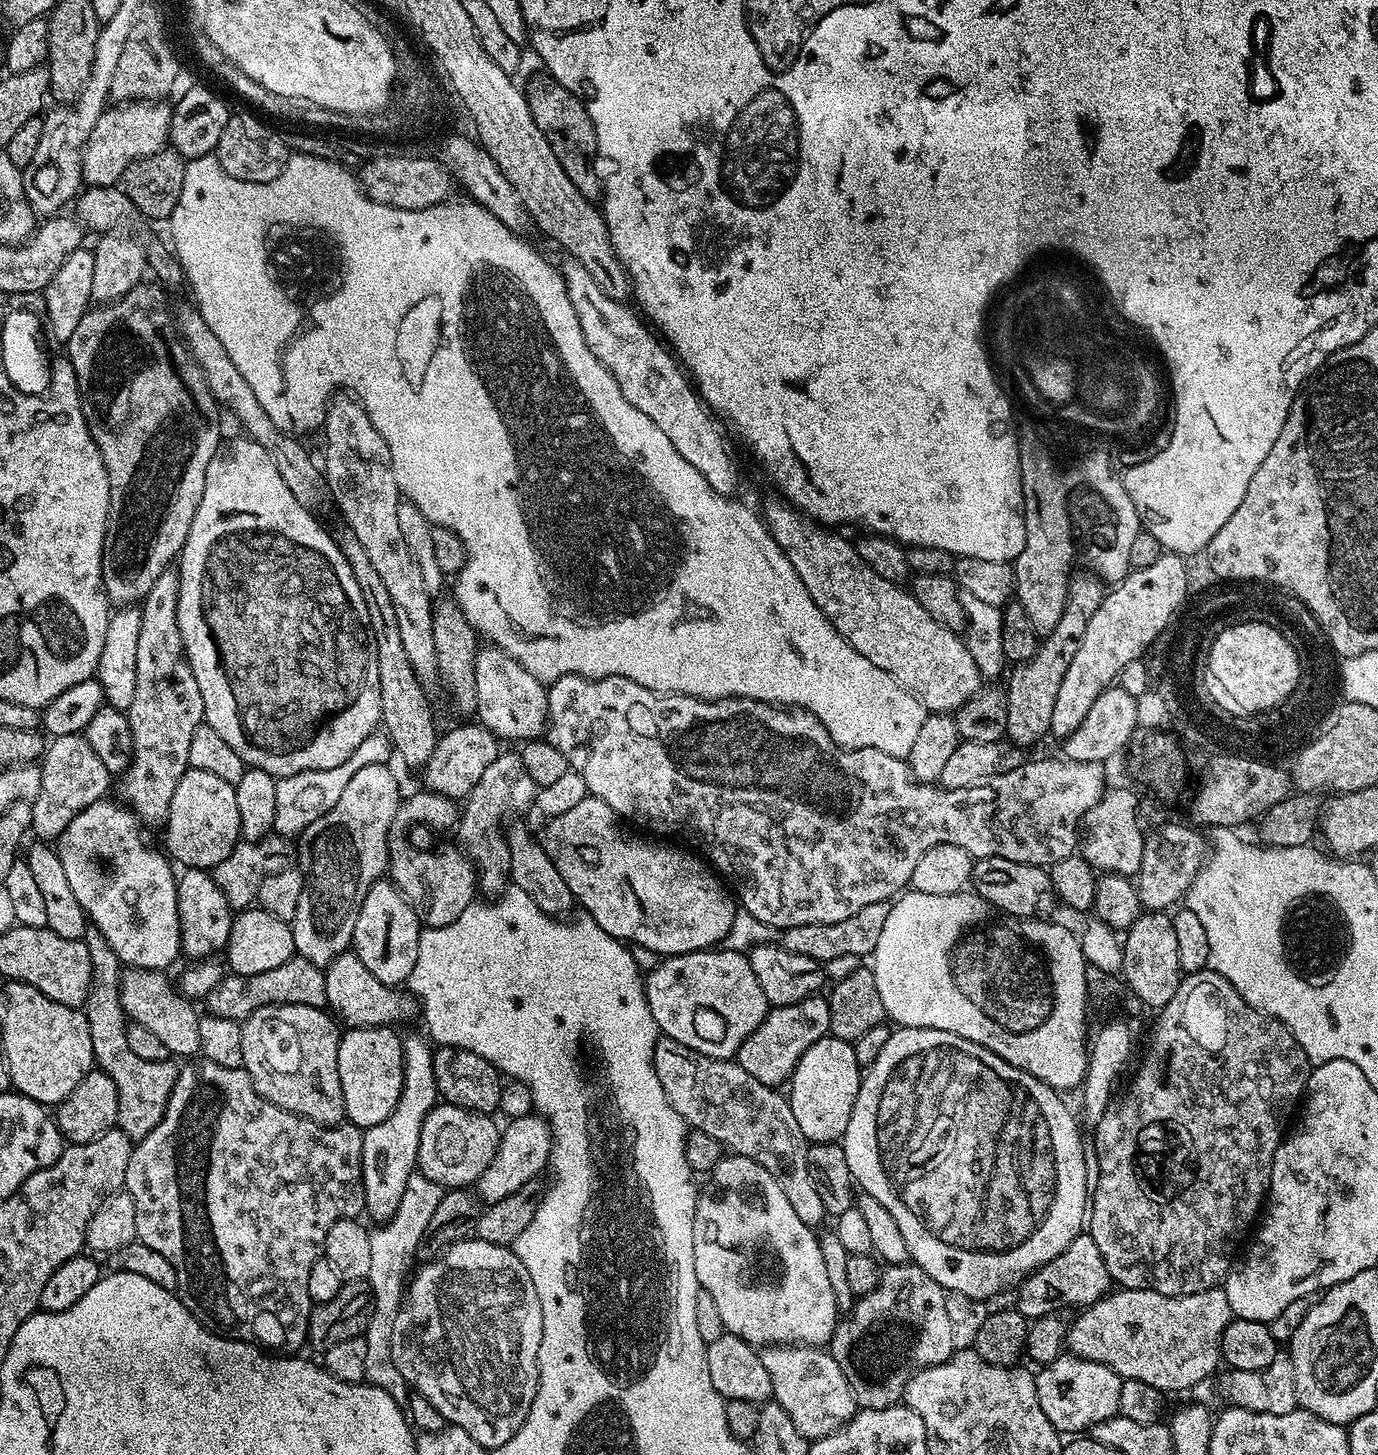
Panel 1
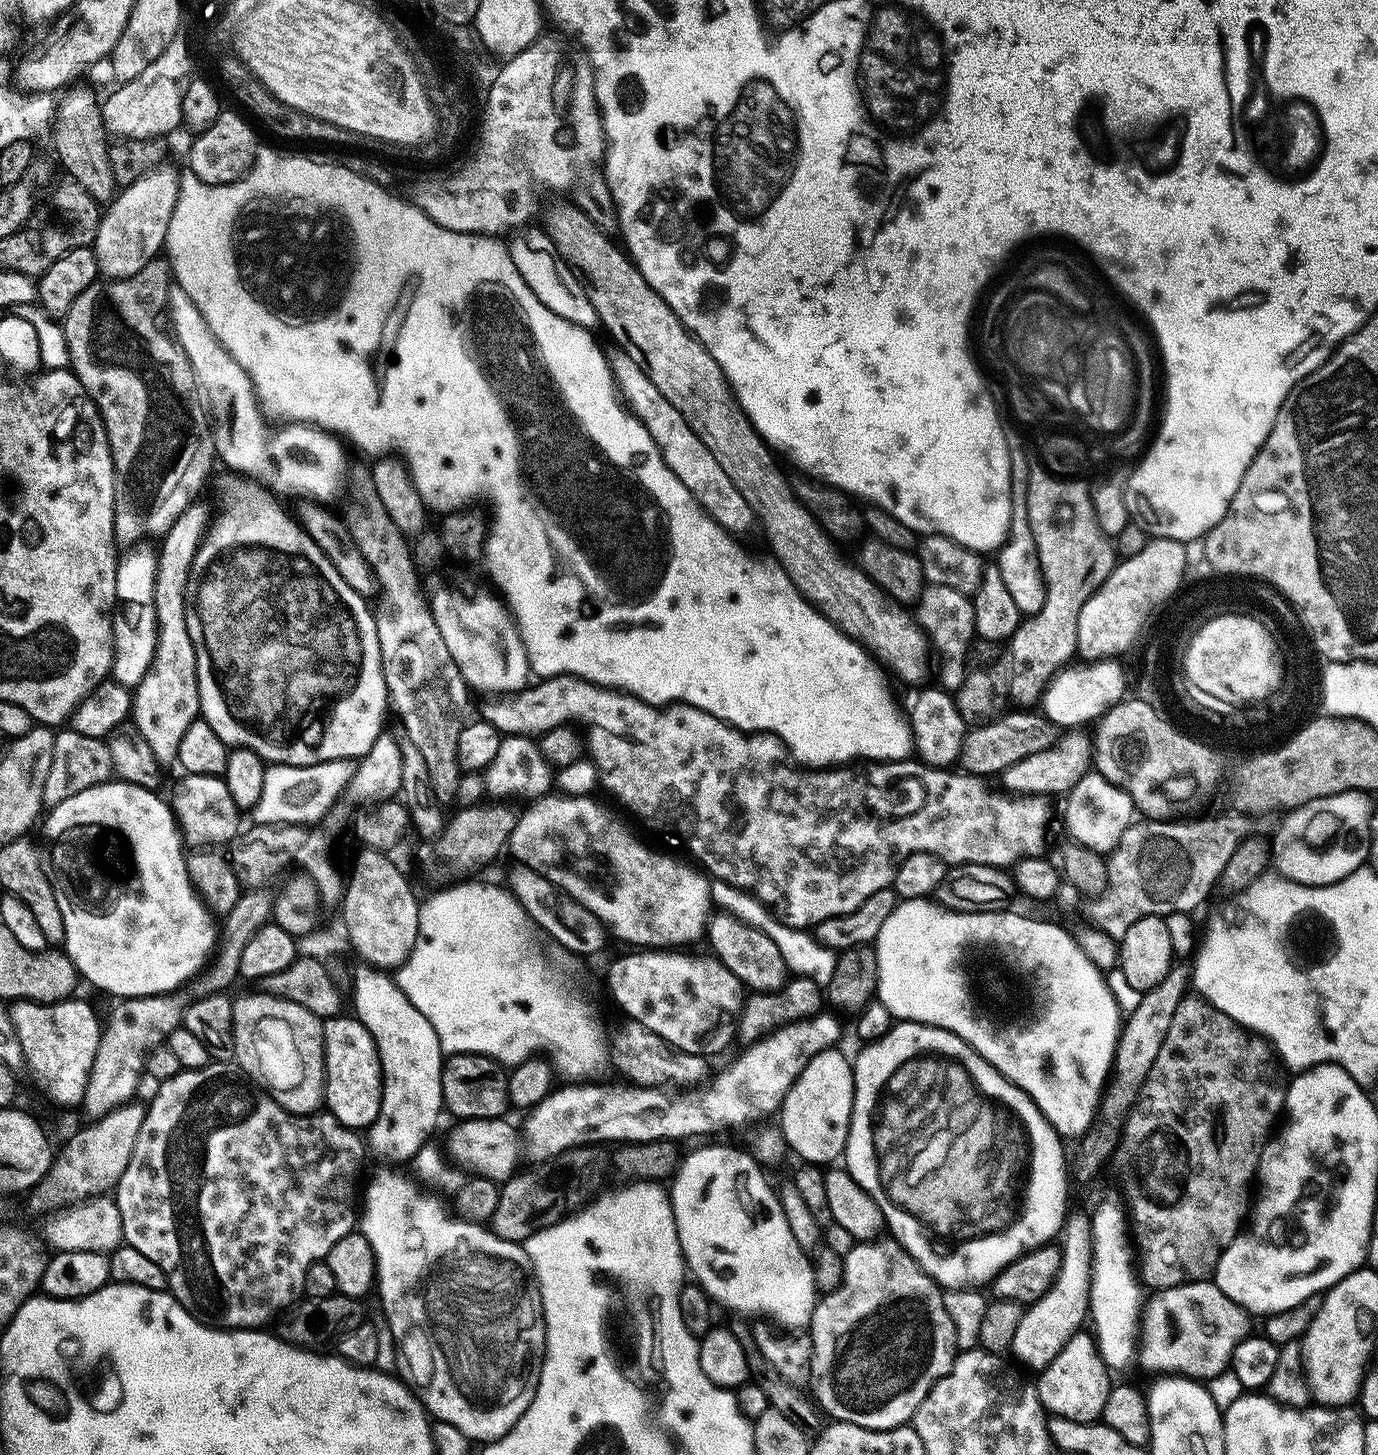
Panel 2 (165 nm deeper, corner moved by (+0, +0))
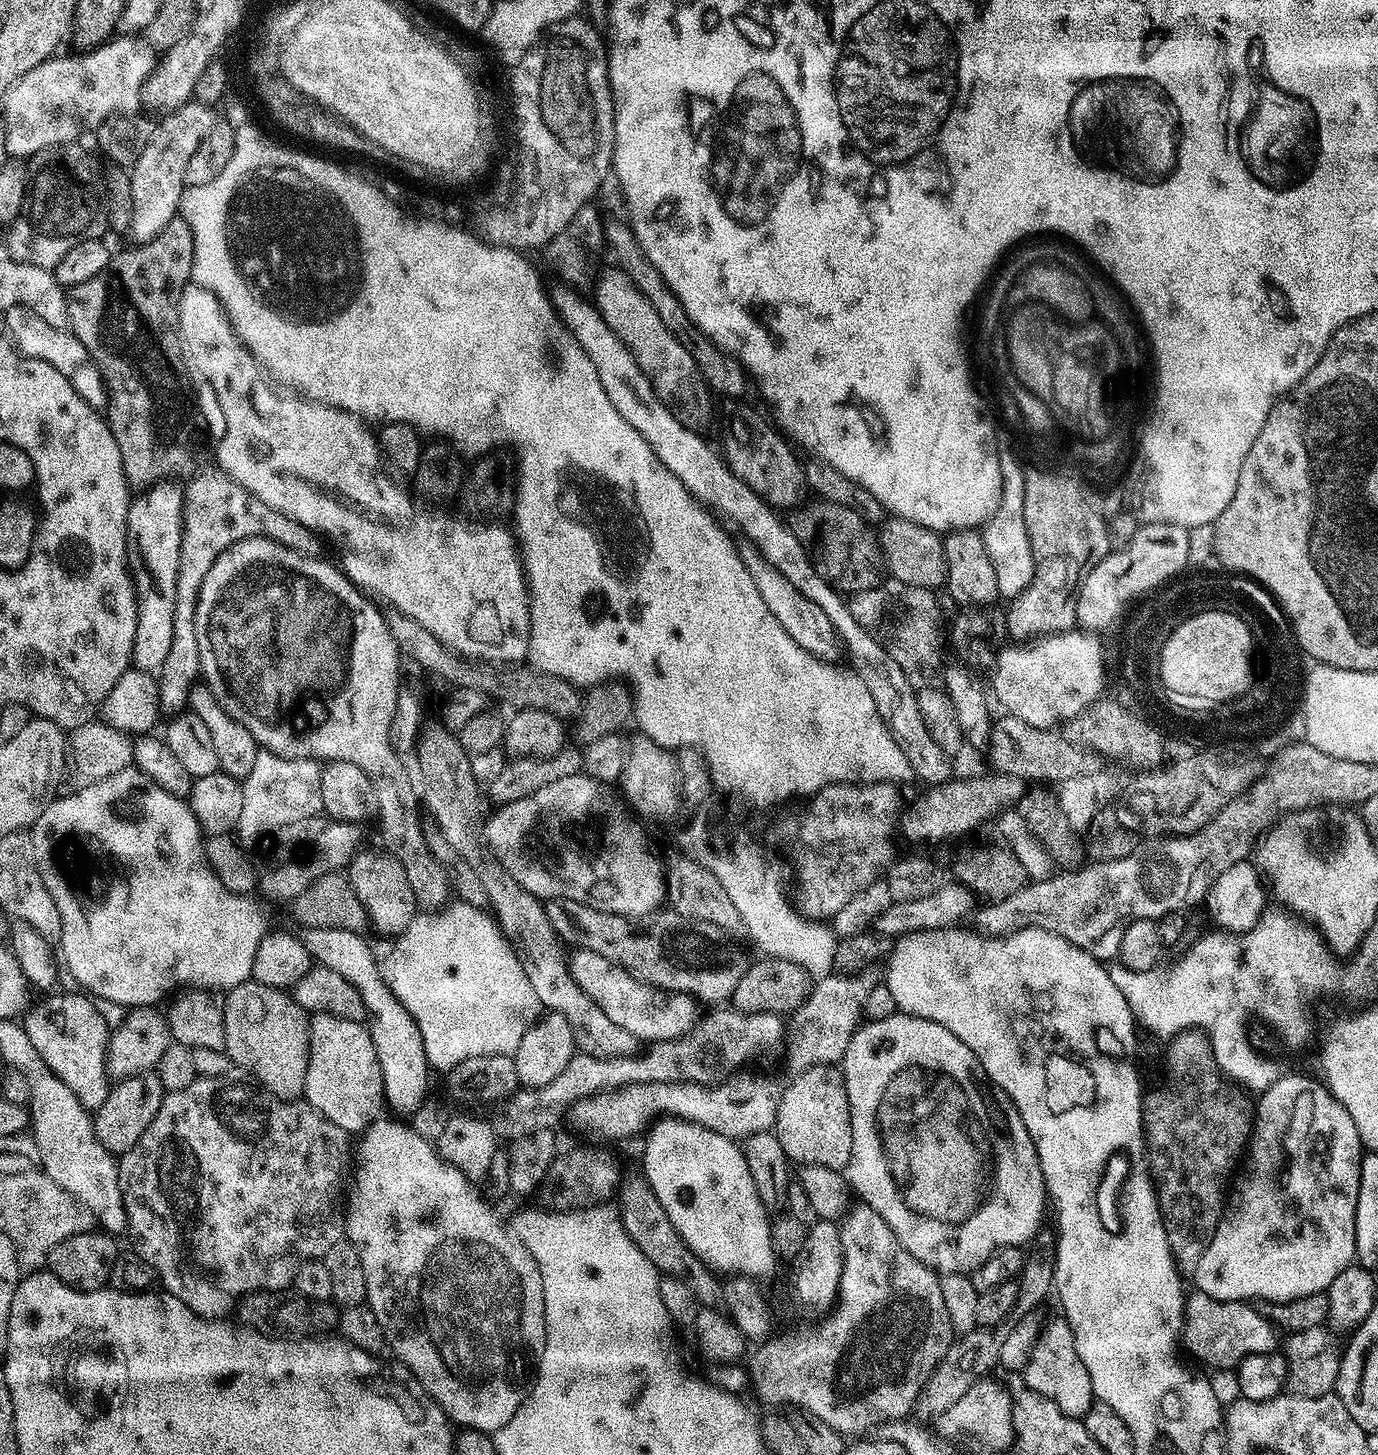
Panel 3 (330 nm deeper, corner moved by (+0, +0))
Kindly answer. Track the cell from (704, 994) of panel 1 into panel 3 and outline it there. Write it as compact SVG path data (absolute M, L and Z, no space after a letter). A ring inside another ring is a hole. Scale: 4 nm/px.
M577 947L573 952L576 953L569 955L566 960L572 980L596 1003L598 1010L602 1010L602 1014L614 1022L614 1026L622 1026L622 1030L635 1036L637 1041L676 1040L698 1023L697 1003L689 997L669 994L635 980L616 961L602 958L602 954L589 948Z

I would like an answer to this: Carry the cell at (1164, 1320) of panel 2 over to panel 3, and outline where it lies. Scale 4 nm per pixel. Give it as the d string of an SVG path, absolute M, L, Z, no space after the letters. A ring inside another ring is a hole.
M1193 1291L1186 1300L1186 1348L1212 1368L1235 1369L1250 1354L1277 1351L1277 1329L1261 1316L1251 1303L1238 1300L1215 1300L1204 1292Z

